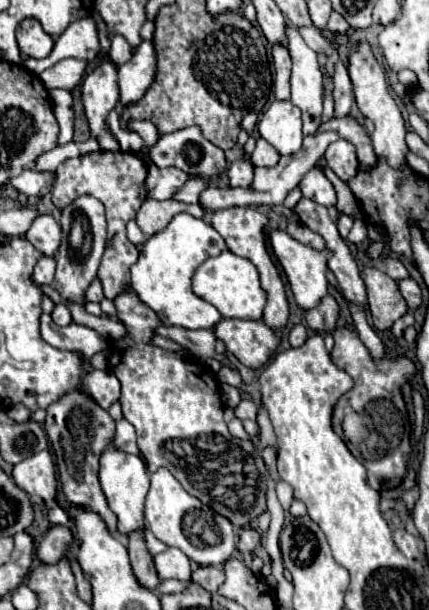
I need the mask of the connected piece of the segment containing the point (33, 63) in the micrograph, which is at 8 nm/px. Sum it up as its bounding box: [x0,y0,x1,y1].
[21,17,101,73]

